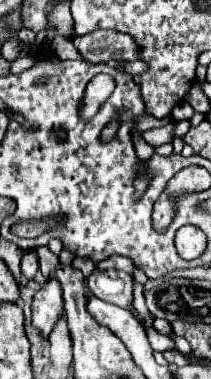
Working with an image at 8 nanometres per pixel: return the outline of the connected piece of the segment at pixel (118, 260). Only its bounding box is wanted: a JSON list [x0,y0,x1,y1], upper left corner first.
[98,255,134,275]

